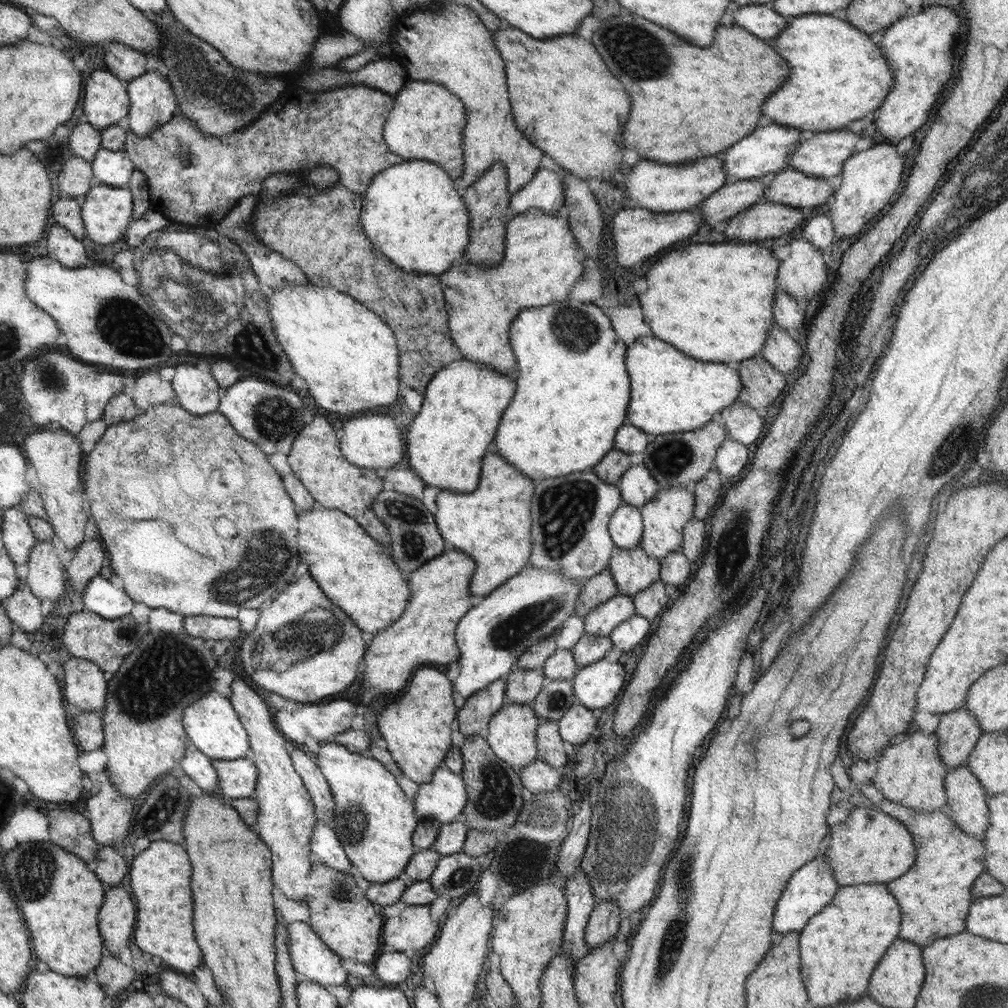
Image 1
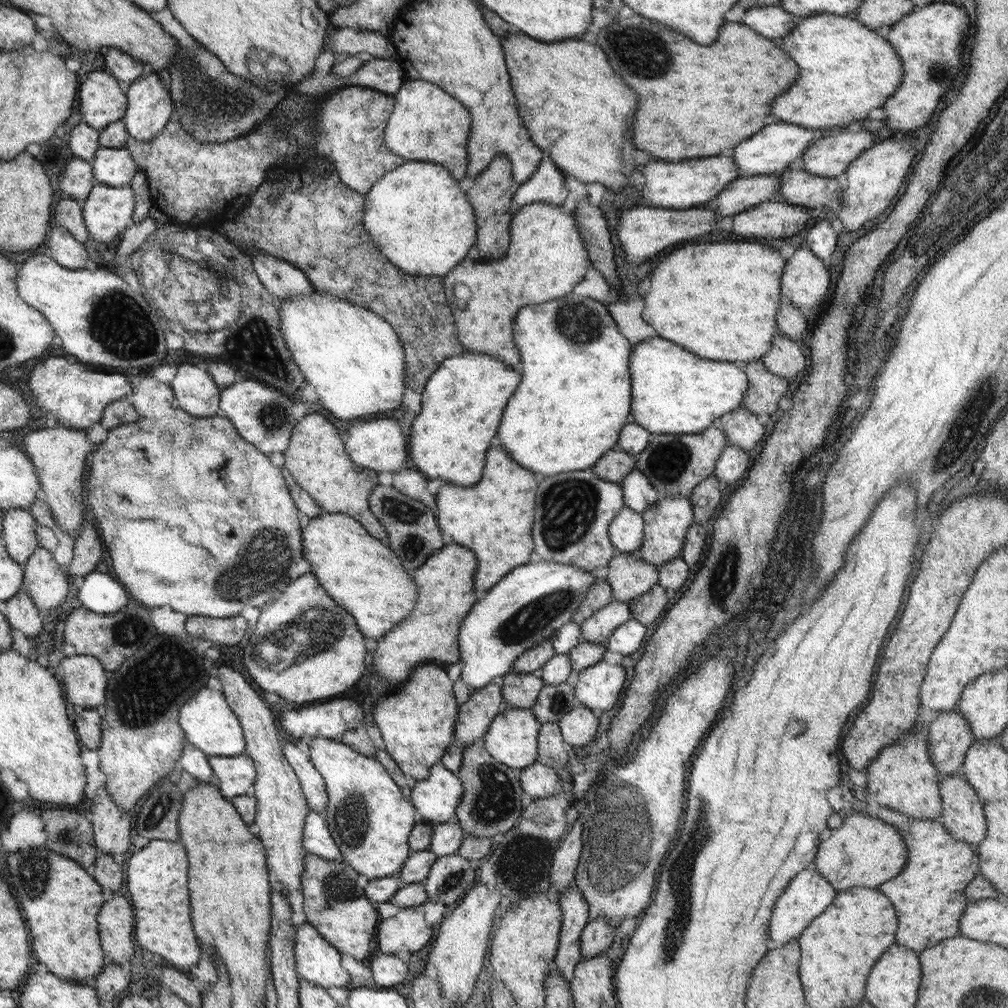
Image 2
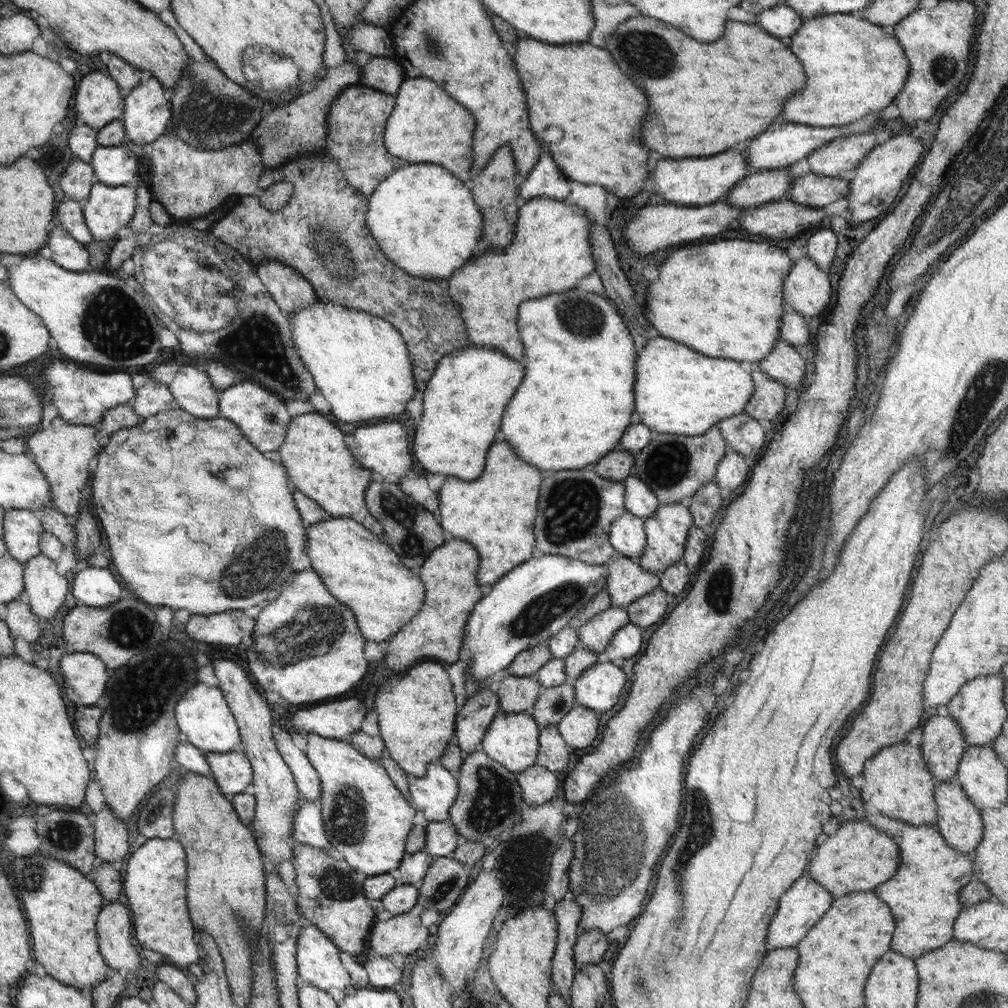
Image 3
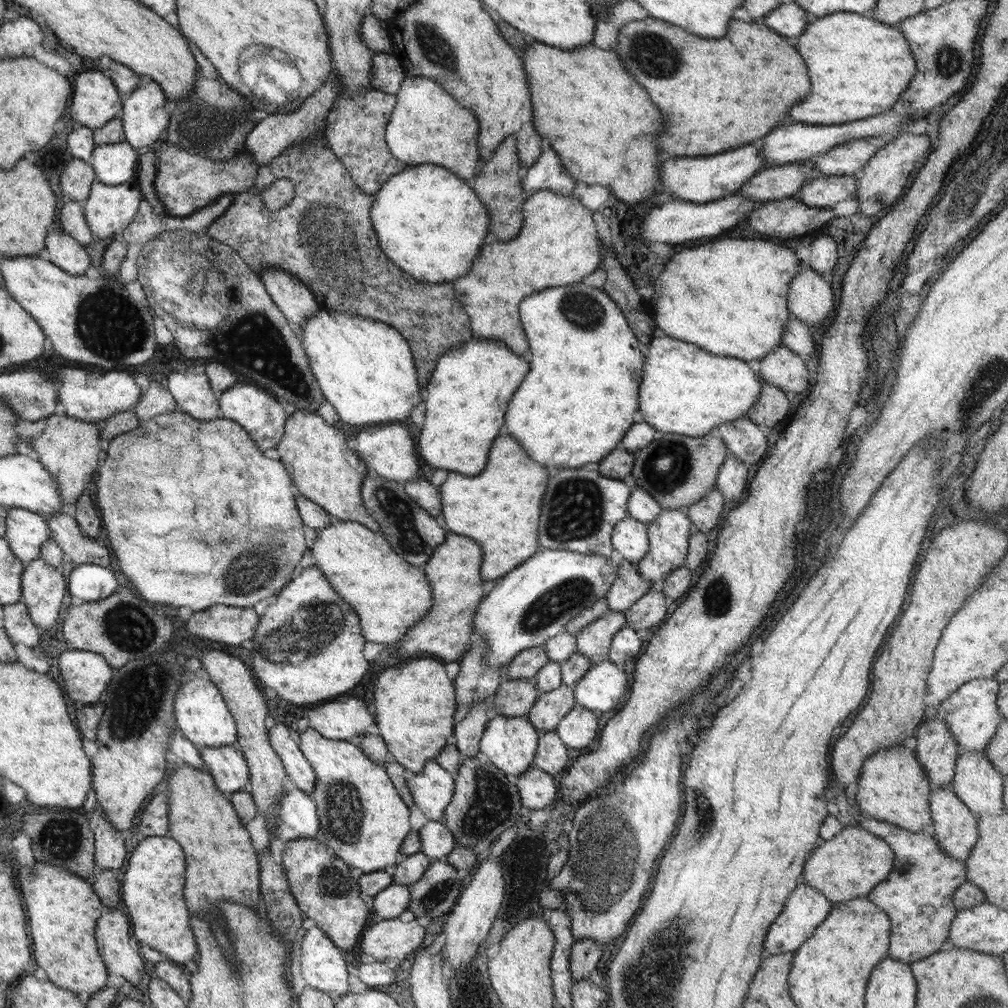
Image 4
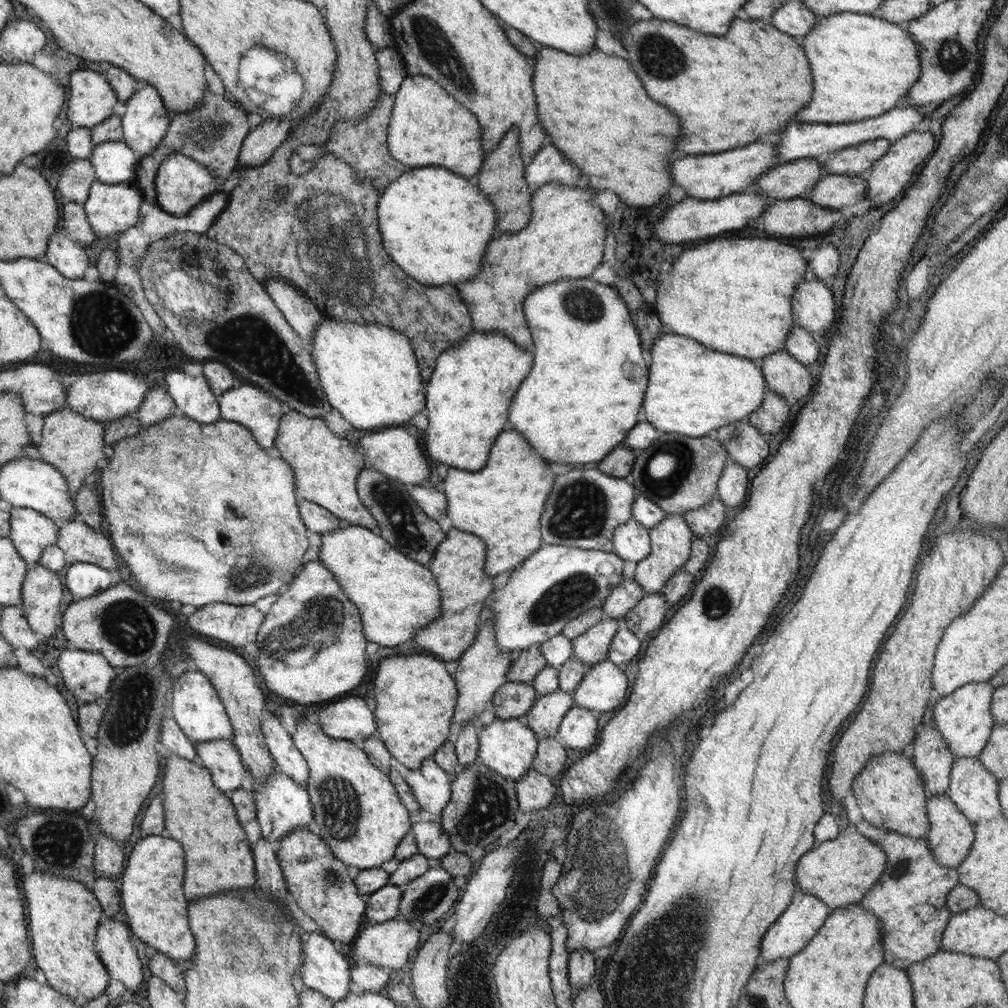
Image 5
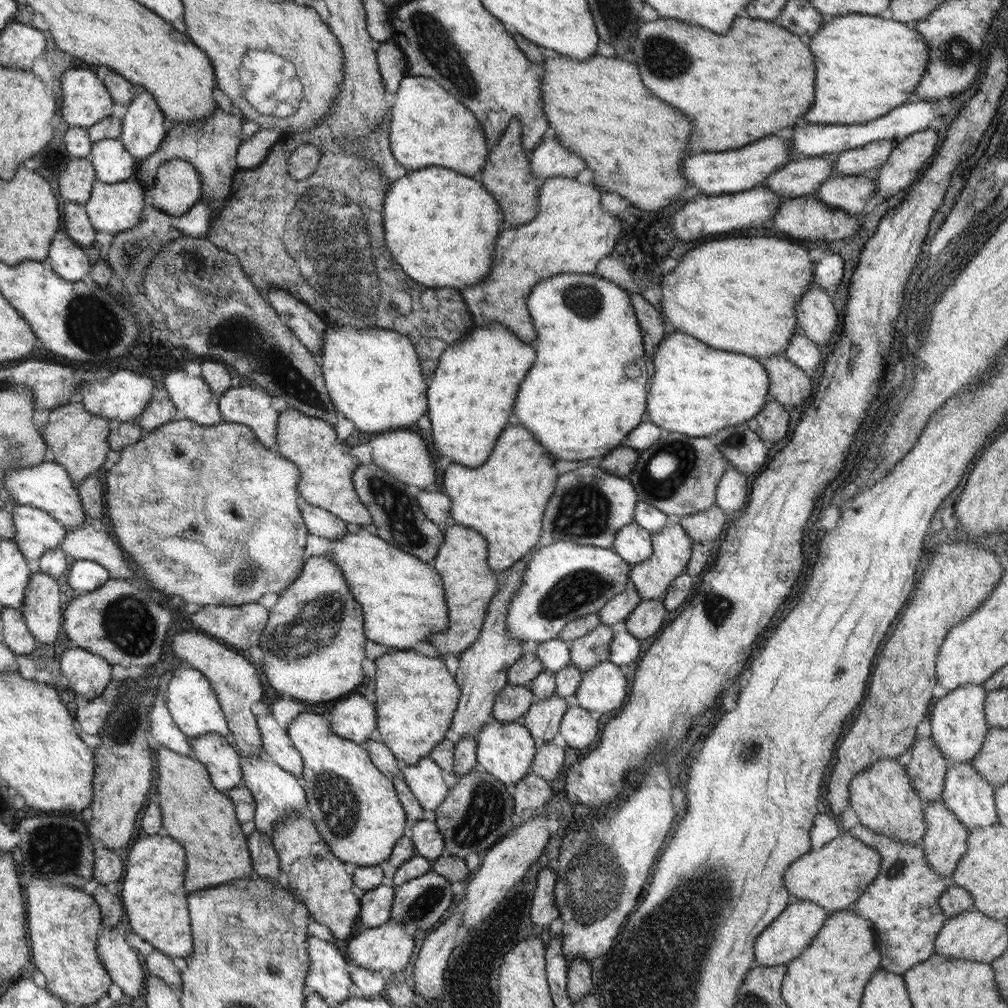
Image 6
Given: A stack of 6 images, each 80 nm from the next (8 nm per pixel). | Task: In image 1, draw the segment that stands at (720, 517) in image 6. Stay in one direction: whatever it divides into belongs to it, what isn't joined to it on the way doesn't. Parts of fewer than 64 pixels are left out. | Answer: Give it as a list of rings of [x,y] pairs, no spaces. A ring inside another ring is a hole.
[[[713,467],[702,480],[691,485],[691,489],[693,489],[695,498],[693,517],[704,520],[714,510],[714,506],[718,504],[718,500],[722,496],[720,472]]]

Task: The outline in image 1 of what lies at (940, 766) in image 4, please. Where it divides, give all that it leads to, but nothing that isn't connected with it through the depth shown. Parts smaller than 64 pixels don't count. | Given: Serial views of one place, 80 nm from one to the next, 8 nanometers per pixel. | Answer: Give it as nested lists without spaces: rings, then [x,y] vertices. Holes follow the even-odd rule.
[[[966,708],[940,715],[935,730],[938,737],[937,752],[948,771],[964,766],[969,754],[982,736],[977,718]]]

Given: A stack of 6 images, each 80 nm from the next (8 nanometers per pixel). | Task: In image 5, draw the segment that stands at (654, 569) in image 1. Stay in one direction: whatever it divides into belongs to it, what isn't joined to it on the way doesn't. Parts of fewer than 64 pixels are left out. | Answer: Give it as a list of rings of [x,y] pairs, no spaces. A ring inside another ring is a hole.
[[[623,577],[622,584],[612,589],[602,611],[606,618],[622,618],[646,595],[642,587],[632,578]]]

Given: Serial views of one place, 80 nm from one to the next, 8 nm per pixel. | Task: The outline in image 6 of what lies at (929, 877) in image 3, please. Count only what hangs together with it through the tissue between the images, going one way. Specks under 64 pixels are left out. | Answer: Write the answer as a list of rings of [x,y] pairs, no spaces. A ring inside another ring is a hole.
[[[862,823],[851,828],[848,834],[874,849],[880,855],[882,864],[882,870],[850,909],[871,922],[882,957],[880,966],[888,972],[902,974],[935,953],[935,938],[947,920],[938,906],[938,899],[952,885],[952,879],[940,876],[930,868],[920,843],[896,842],[872,832]]]

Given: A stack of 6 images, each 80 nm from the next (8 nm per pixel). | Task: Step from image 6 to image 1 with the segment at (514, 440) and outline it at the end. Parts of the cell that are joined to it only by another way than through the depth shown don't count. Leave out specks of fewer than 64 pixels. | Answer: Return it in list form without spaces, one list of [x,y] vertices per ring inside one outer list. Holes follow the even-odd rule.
[[[498,452],[483,456],[480,482],[474,492],[456,494],[442,489],[437,494],[438,510],[433,517],[440,534],[449,547],[465,552],[477,564],[470,580],[471,595],[489,596],[512,576],[530,566],[533,547],[530,534],[532,494],[532,480],[522,476],[522,472],[498,456]]]

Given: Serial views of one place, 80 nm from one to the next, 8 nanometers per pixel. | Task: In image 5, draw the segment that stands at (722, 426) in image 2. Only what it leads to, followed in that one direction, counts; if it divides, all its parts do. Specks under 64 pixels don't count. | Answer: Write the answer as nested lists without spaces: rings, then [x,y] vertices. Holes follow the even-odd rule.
[[[746,420],[717,428],[714,438],[726,449],[730,460],[750,469],[768,460],[768,438]]]

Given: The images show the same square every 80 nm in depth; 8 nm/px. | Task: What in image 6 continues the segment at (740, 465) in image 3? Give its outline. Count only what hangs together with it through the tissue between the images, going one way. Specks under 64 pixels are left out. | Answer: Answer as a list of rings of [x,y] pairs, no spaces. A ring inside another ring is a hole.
[[[731,464],[719,480],[715,492],[715,504],[725,513],[736,513],[742,510],[748,498],[748,478],[746,474],[738,472]]]

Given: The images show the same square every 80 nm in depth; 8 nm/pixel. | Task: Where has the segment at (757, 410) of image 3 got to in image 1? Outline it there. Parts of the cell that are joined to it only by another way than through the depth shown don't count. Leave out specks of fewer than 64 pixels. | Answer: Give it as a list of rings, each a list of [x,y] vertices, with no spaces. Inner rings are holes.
[[[761,355],[744,360],[737,370],[743,384],[739,401],[750,408],[764,408],[784,392],[786,377]]]

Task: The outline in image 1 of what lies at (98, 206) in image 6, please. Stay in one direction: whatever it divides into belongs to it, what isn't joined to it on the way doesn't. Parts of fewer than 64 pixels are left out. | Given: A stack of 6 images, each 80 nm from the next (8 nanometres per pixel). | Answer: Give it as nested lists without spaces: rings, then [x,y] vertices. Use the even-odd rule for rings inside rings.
[[[94,185],[80,199],[81,216],[84,218],[86,235],[96,244],[114,244],[127,234],[132,222],[132,191]]]

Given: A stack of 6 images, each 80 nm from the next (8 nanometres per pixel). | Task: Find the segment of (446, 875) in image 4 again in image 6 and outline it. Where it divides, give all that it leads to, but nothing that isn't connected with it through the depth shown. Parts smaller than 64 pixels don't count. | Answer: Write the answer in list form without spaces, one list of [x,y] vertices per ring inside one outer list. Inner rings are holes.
[[[430,871],[395,887],[393,906],[390,907],[391,922],[401,922],[404,926],[414,924],[418,930],[432,928],[452,904],[454,895],[450,886],[451,882],[448,882],[444,876]]]

